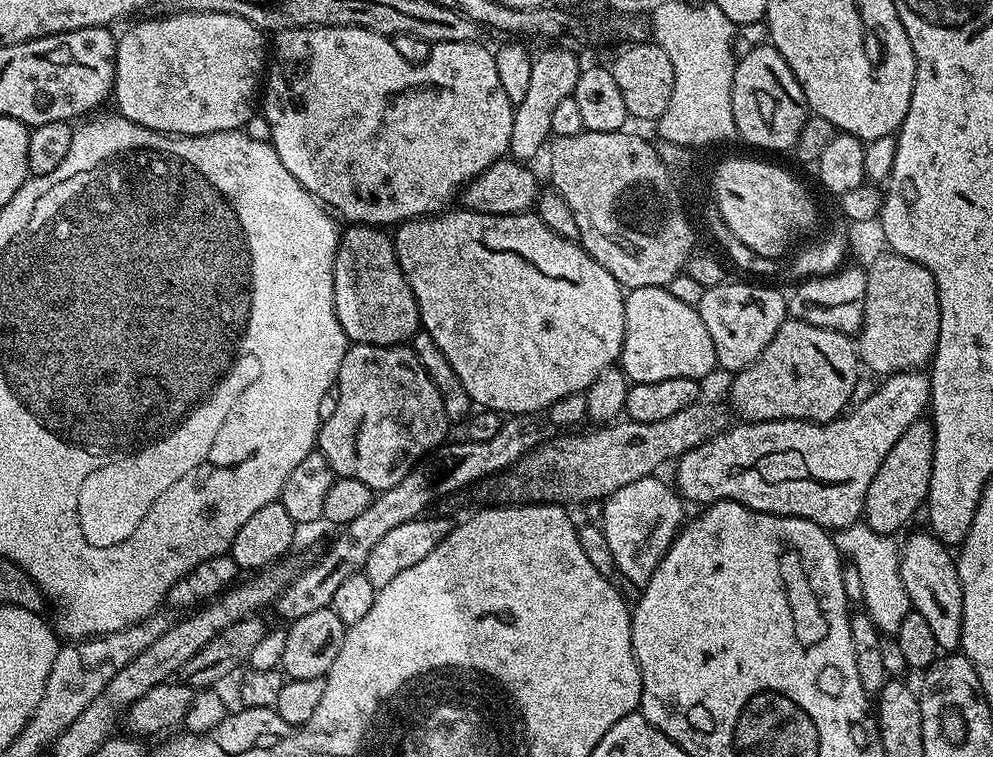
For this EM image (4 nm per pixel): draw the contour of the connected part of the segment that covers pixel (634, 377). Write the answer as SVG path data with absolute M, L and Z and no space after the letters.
M634 288L624 297L624 345L620 351L619 367L632 384L642 382L662 382L666 378L690 378L703 381L718 365L714 354L714 342L710 342L710 333L706 331L706 322L702 322L696 308L678 302L674 294L663 288Z

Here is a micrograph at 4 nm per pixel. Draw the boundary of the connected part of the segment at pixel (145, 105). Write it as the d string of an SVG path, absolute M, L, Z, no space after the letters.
M178 14L177 16L157 15L156 20L144 20L136 24L123 37L116 41L116 77L112 87L112 96L116 100L115 111L125 116L130 122L134 122L143 128L149 128L155 132L163 132L174 136L209 136L215 132L235 132L243 129L245 124L254 115L254 109L258 104L258 93L262 88L262 77L266 72L266 39L265 33L256 28L246 18L238 18L234 14Z

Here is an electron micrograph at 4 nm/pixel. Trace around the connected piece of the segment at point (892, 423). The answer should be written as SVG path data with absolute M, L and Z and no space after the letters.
M927 371L895 372L893 376L883 377L882 383L874 390L870 398L857 403L847 414L825 424L811 424L809 420L757 420L755 422L737 423L737 428L735 425L729 427L727 432L719 432L714 438L694 446L694 450L690 450L686 455L675 461L675 491L685 501L691 502L693 500L694 503L700 504L699 506L717 504L720 500L733 500L742 506L753 508L756 512L769 512L775 516L797 516L803 520L814 522L819 528L825 530L833 530L832 528L840 528L839 530L851 529L852 525L863 517L866 490L870 490L870 482L874 482L874 474L878 474L878 466L882 466L882 458L886 458L886 454L890 454L894 442L898 442L898 438L902 438L902 434L906 434L906 430L910 425L925 415L931 398L932 382Z

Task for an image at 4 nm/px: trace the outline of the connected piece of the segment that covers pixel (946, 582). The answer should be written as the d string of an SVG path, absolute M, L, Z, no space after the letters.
M909 531L900 549L900 587L906 590L911 611L922 614L922 619L930 625L937 649L952 654L960 648L962 626L964 625L964 595L960 585L960 575L956 560L944 544L931 531Z

